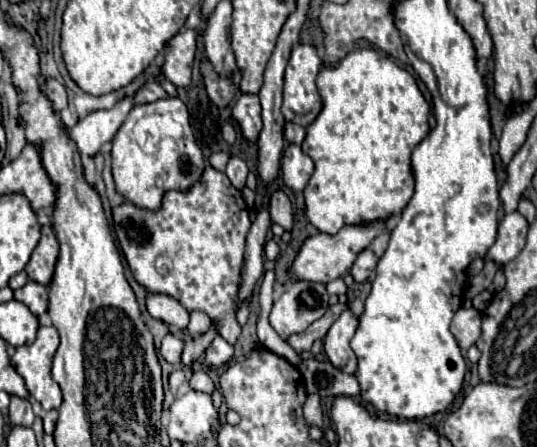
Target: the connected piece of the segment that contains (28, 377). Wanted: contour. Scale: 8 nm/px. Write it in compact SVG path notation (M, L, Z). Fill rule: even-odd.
M40 326L38 328L38 334L36 334L36 340L34 344L26 344L26 346L20 346L16 348L16 372L24 378L26 382L26 388L30 392L30 396L42 404L44 410L52 410L52 408L58 408L60 402L62 402L62 392L60 392L60 386L52 380L50 376L50 368L52 368L52 358L58 350L58 332L54 326Z

